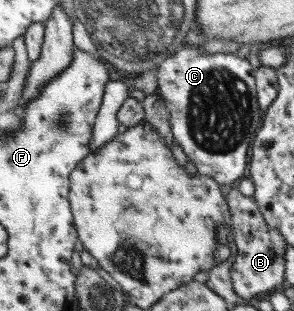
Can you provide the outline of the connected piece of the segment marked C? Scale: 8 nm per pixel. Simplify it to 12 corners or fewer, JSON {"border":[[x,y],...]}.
{"border":[[181,47],[156,70],[172,141],[217,185],[260,127],[252,67]]}

